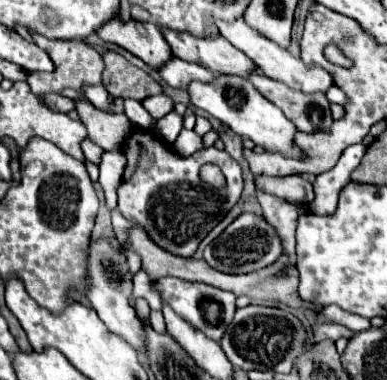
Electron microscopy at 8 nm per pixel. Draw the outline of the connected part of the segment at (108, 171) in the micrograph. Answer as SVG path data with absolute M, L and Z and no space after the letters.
M103 151L99 163L99 183L105 191L107 207L117 205L117 185L121 185L121 175L125 169L125 155L121 151Z

